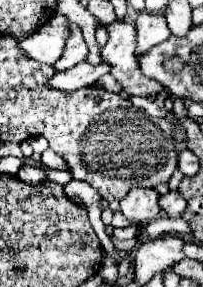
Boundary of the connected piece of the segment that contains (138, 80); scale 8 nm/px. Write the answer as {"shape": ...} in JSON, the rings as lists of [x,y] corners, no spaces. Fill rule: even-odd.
{"shape":[[[115,21],[109,25],[109,41],[101,49],[101,59],[111,67],[111,75],[123,87],[127,95],[151,95],[165,91],[167,97],[171,93],[167,87],[161,87],[155,79],[149,79],[141,73],[139,61],[135,59],[135,27],[133,23]]]}

